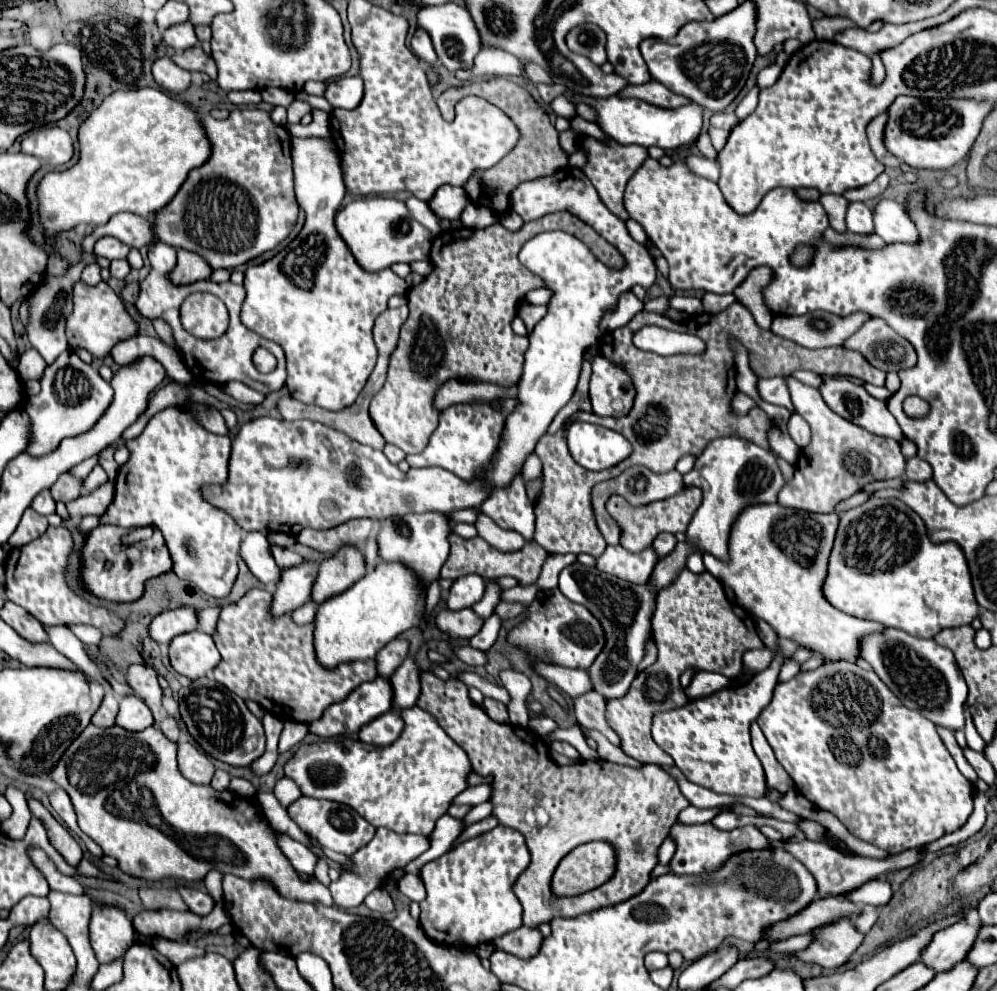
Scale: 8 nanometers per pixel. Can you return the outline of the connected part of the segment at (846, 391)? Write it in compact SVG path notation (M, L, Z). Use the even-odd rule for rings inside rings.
M825 378L823 384L821 384L821 388L819 388L819 392L821 392L825 404L827 404L833 412L837 412L839 416L843 416L845 420L849 420L849 422L853 422L853 424L857 424L857 426L869 430L871 434L887 436L887 438L893 438L893 440L897 440L897 442L903 440L903 432L901 432L897 420L893 418L893 414L887 410L885 402L881 402L881 400L869 396L863 386L859 386L859 384L855 384L855 382L849 382L849 380Z

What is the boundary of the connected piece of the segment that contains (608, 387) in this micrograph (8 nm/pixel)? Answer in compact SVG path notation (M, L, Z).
M599 354L593 360L589 396L595 414L611 418L627 416L635 398L633 378L623 364L615 364Z

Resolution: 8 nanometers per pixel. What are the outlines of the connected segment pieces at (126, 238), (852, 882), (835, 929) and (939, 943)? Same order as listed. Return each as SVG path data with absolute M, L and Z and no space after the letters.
M117 214L113 216L113 220L109 220L109 224L95 228L91 236L85 236L85 240L81 242L83 252L91 254L95 240L99 240L105 234L125 242L131 248L143 248L149 242L153 242L153 236L149 230L149 218L139 220L139 216L133 216L133 214Z
M813 840L781 842L779 846L783 850L787 850L789 854L793 854L815 876L821 898L825 898L825 896L843 896L845 892L851 892L853 888L861 886L865 880L877 878L877 876L885 874L891 868L901 870L901 868L907 868L907 866L913 866L919 860L919 856L921 856L921 848L913 848L909 852L901 852L897 856L889 856L885 860L875 860L875 858L865 858L865 856L849 856L849 854L843 854L843 852L831 848L825 842L813 842Z
M839 918L837 922L815 928L811 944L805 950L793 952L793 956L827 970L835 970L847 962L861 942L863 934L855 928L853 918Z
M957 922L941 932L935 932L927 948L921 952L919 962L923 962L935 974L949 972L955 964L965 960L965 952L969 952L969 944L973 944L973 936L977 936L979 926L979 922Z

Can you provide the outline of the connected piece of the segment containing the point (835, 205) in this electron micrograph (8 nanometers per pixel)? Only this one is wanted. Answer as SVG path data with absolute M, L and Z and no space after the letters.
M823 194L819 198L819 202L825 204L825 210L827 210L831 226L841 232L845 228L845 226L841 226L841 196L837 196L837 194Z

